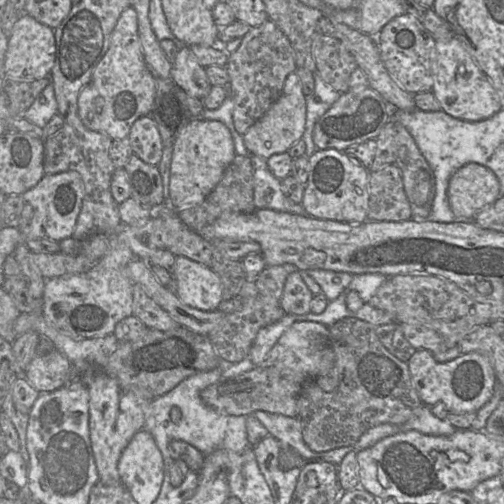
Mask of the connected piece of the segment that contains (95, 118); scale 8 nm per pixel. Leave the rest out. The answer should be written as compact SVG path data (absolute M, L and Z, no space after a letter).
M129 7L125 9L112 31L109 48L93 71L90 82L78 96L78 116L84 126L102 133L112 140L127 138L131 126L143 116L150 115L155 100L155 77L145 63L140 38L138 35L137 13Z

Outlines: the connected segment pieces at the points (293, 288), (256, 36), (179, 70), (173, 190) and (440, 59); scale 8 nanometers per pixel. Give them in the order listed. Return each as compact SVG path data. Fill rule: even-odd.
M300 271L288 275L280 305L286 314L304 315L311 313L310 303L314 294L303 281Z
M267 20L258 27L251 27L237 46L226 46L225 52L228 53L226 67L229 80L222 87L231 90L234 127L243 135L278 100L287 76L295 73L294 51L280 28Z
M174 39L179 48L171 62L170 78L188 95L203 99L210 91L211 84L207 78L205 68L201 66L185 43Z
M191 120L176 135L172 145L168 203L174 209L198 206L221 180L236 156L229 129L216 120Z
M455 36L450 40L435 40L432 74L434 83L431 92L440 103L441 110L454 118L479 122L503 109L492 84Z

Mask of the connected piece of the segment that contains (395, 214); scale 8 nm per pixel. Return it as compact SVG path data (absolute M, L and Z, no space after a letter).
M390 165L370 173L368 220L403 222L412 219L401 170Z

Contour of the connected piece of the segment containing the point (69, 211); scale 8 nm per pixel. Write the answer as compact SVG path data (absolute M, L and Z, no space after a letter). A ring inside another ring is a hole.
M67 171L45 174L21 197L24 206L18 229L25 239L48 239L59 243L73 236L84 197L84 185L79 173Z

